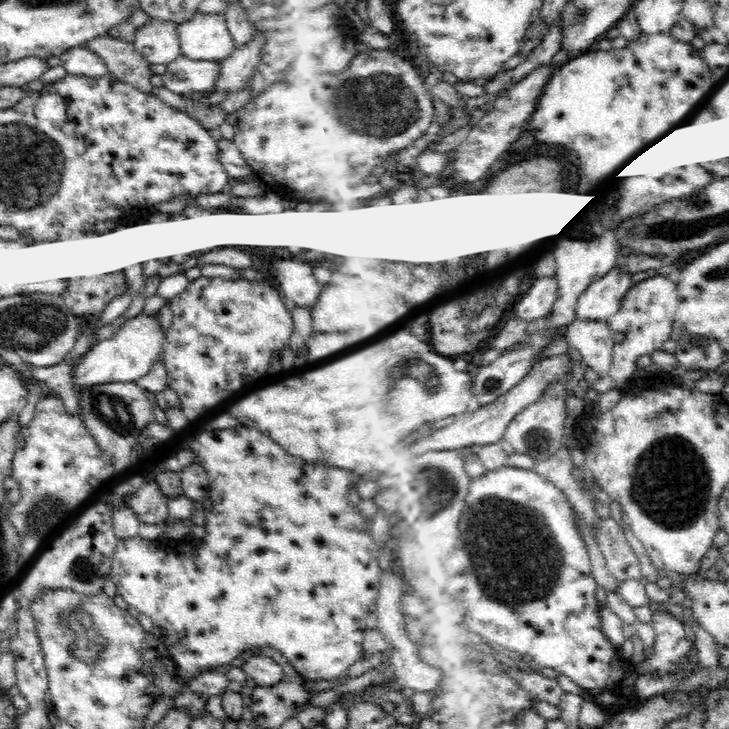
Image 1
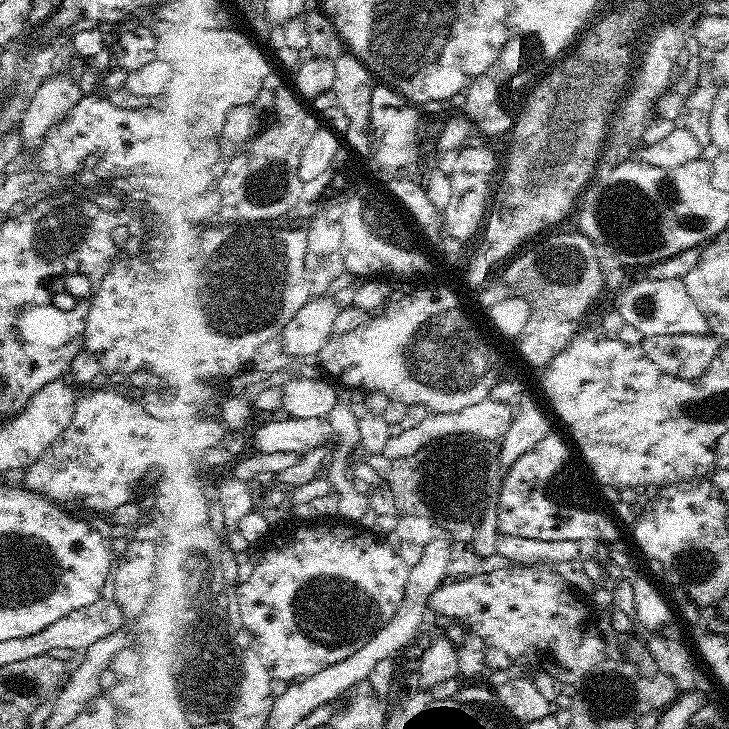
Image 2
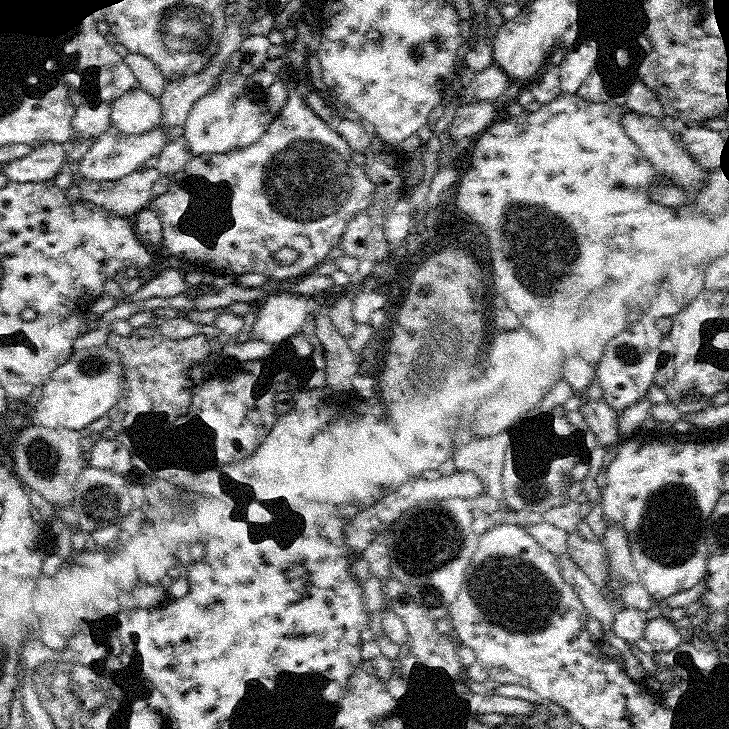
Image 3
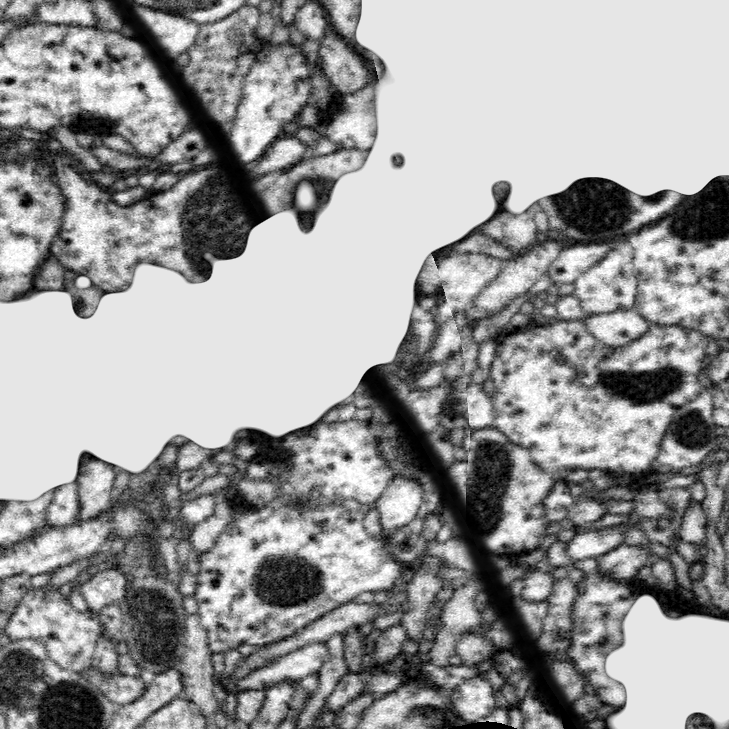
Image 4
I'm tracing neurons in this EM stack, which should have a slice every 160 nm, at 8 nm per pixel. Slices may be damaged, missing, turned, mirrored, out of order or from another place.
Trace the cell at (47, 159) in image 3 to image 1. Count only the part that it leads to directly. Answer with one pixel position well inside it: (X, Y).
(79, 63)

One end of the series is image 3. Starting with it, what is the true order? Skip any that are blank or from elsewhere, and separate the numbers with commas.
3, 1, 4, 2

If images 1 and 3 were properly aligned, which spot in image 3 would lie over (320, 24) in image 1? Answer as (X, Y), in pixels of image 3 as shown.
(248, 107)

